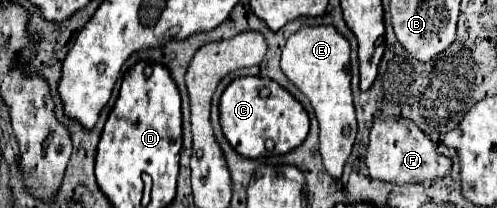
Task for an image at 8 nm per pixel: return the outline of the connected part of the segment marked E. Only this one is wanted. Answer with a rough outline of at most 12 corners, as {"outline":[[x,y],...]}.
{"outline":[[335,25],[287,39],[281,69],[311,101],[327,173],[357,137],[349,41]]}

